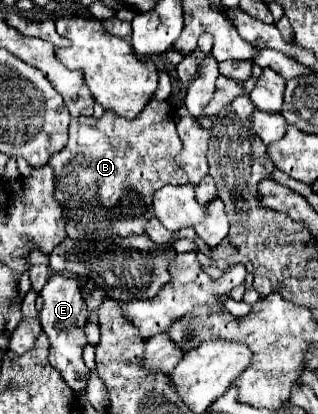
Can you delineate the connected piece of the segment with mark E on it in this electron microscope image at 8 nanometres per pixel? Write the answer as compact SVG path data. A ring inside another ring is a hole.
M53 274L43 290L39 292L43 298L43 310L41 310L41 326L43 332L49 338L49 362L61 372L61 378L73 388L75 394L81 394L87 386L89 368L83 362L83 346L87 344L85 336L85 322L87 322L87 304L81 296L79 280L75 276L67 274Z

